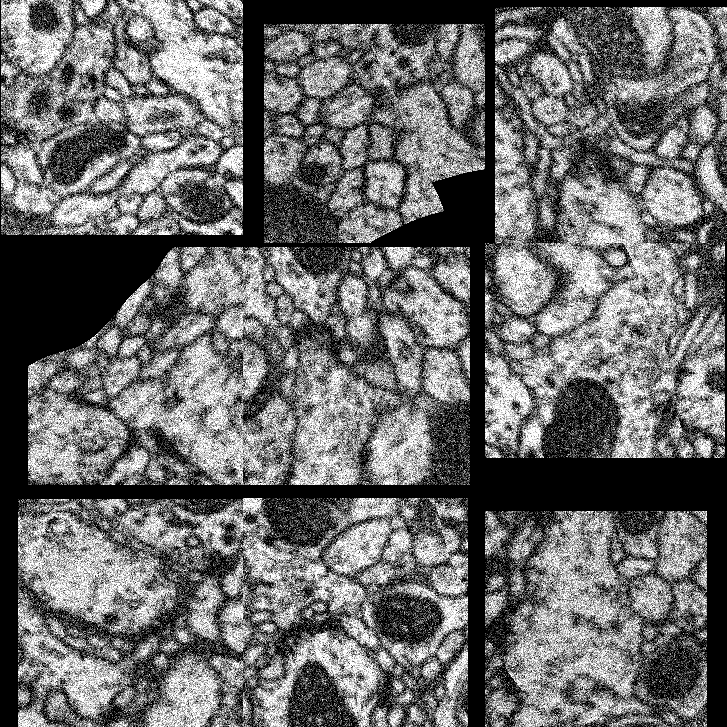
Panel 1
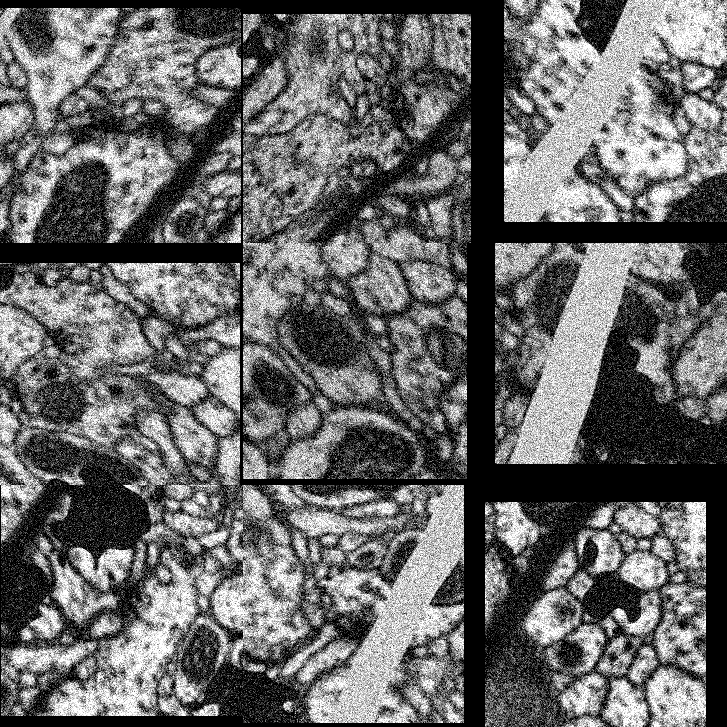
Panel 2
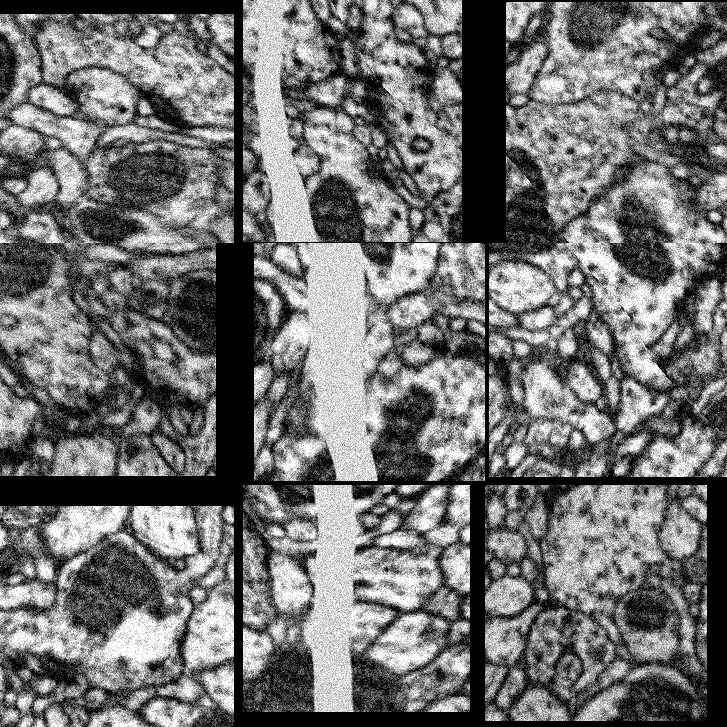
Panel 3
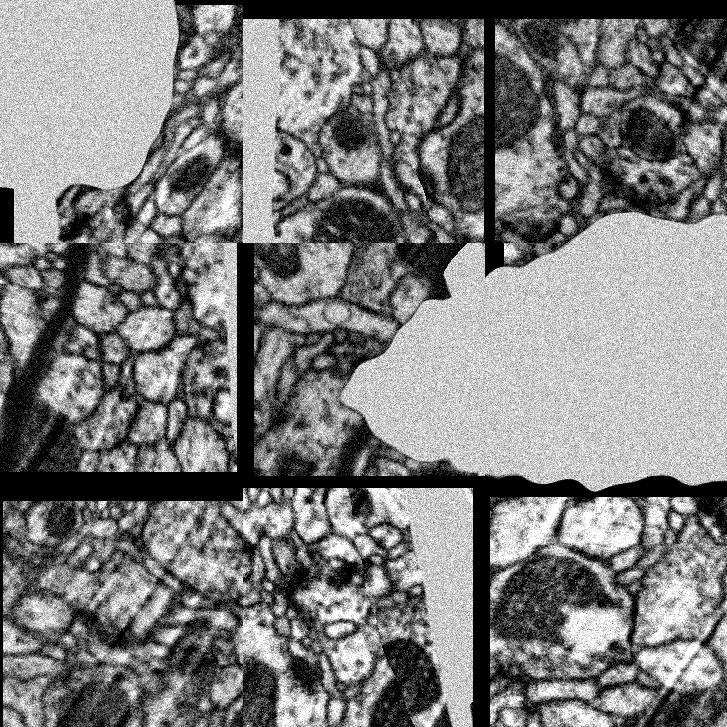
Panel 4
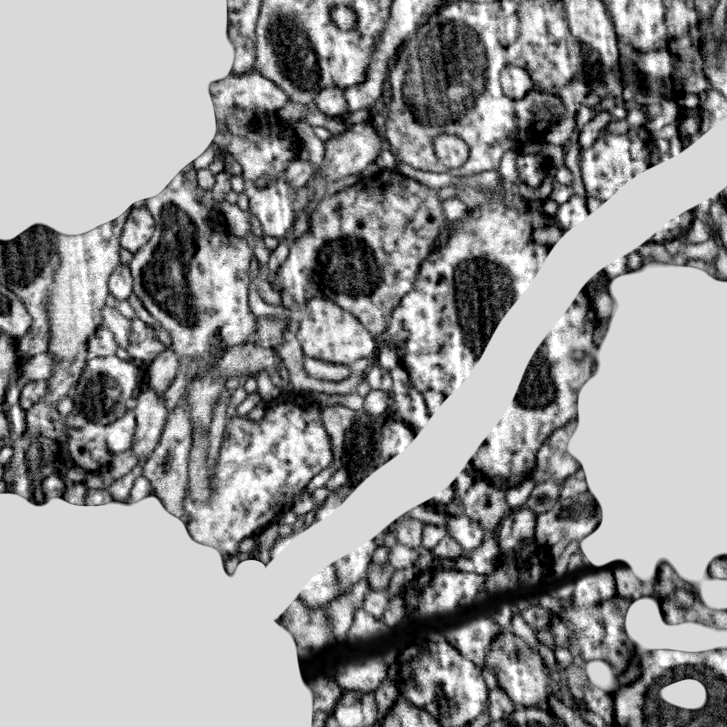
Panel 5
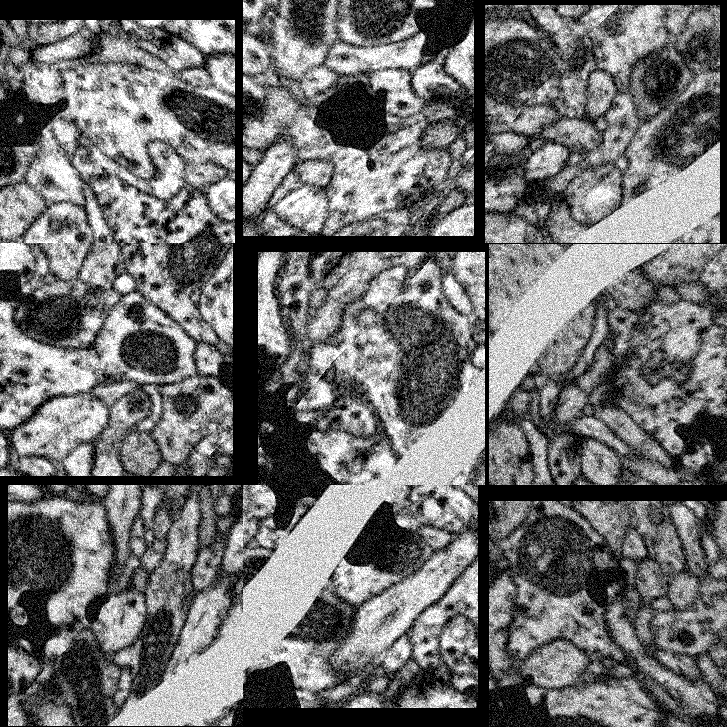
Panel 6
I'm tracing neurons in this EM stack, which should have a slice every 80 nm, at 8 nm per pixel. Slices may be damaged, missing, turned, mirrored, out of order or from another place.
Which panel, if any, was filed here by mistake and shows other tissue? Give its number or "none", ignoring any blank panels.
6

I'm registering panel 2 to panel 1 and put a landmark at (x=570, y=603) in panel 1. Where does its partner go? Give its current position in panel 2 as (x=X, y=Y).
(x=116, y=704)

